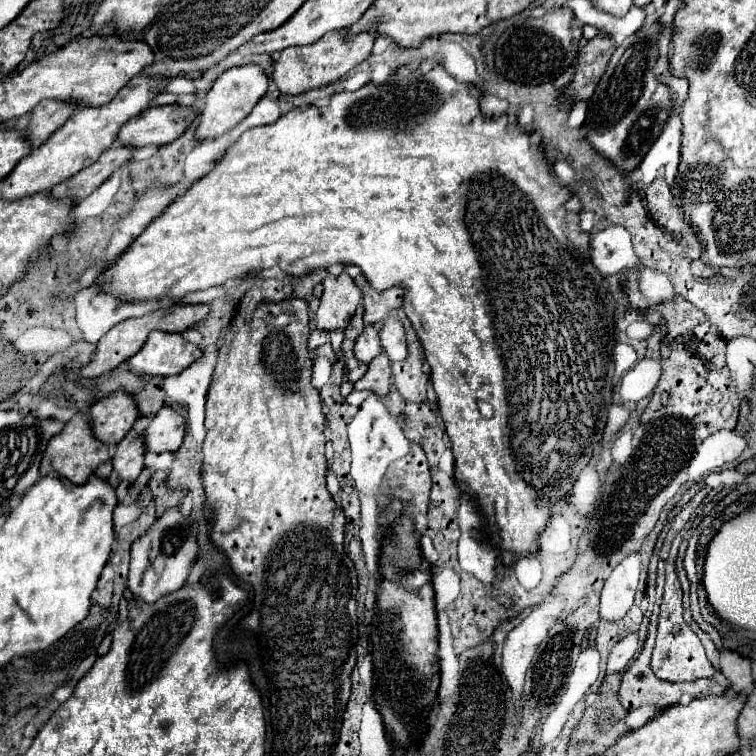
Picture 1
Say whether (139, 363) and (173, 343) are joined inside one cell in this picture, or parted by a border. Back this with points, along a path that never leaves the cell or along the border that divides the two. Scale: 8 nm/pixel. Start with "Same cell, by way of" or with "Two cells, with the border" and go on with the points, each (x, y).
Same cell, by way of (148, 363)

